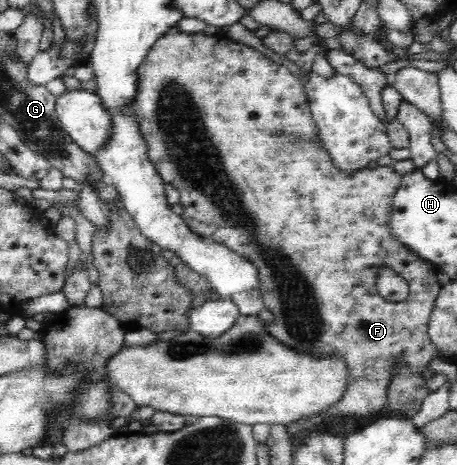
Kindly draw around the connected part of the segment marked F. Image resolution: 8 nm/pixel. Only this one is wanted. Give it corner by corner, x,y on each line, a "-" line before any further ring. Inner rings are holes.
177,24
169,27
161,37
157,37
152,48
149,49
145,59
137,67
137,94
133,97
133,103
127,105
129,116
135,118
139,126
141,136
145,140
148,149
148,158
153,162
157,172
164,183
170,183
179,190
180,203
184,213
182,217
185,223
193,230
193,233
202,238
224,245
231,251
253,263
258,271
258,281
263,294
264,307
269,309
275,320
265,323
263,329
271,334
281,344
291,349
297,349
298,353
313,354
313,357
341,357
350,371
348,387
344,397
337,404
325,407
321,413
315,416
302,418
293,424
284,426
288,434
289,442
295,437
303,435
307,429
330,423
337,419
362,419
373,416
376,418
384,406
389,405
389,385
393,381
393,375
399,367
406,367
408,371
421,375
429,369
431,361
441,357
438,349
433,345
428,332
428,321
432,314
435,300
441,291
437,274
439,271
428,261
420,259
406,245
390,235
388,229
389,209
392,209
392,197
402,177
391,167
378,166
374,169
363,168
357,172
340,171
334,167
331,157
322,147
320,139
316,139
317,129
312,121
312,112
309,102
306,100
305,88
297,82
297,79
287,70
287,67
269,60
261,52
247,44
230,39
224,33
207,36
205,32
192,35
179,29
-
383,268
391,268
393,272
401,276
409,284
407,299
403,301
387,301
381,297
376,288
378,273

